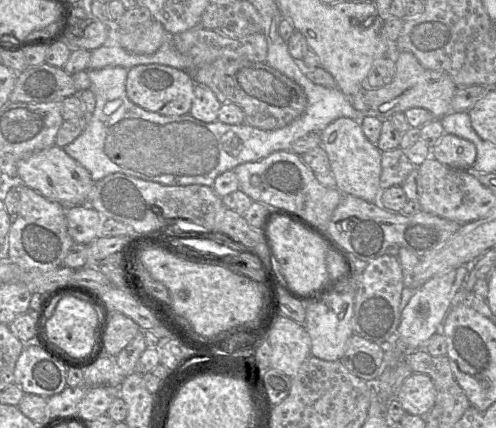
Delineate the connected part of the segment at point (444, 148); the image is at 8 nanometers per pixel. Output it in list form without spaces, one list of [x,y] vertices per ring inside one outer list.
[[[445,133],[431,149],[431,156],[455,169],[471,170],[476,160],[476,146],[471,141]]]

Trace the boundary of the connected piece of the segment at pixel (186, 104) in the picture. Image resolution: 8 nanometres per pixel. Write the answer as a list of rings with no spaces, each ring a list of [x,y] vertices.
[[[140,64],[129,69],[126,79],[128,98],[141,108],[165,116],[188,114],[194,101],[195,81],[186,70],[162,64]]]

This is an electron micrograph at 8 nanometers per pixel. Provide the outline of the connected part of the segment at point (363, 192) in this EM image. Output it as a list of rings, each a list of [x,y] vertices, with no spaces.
[[[340,117],[331,122],[321,131],[321,147],[328,156],[336,188],[342,195],[353,195],[380,204],[381,151],[367,139],[359,121]]]

